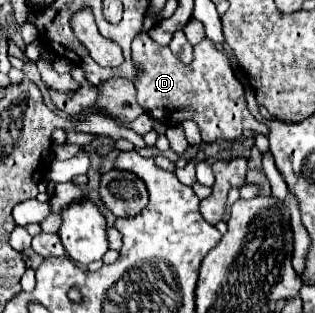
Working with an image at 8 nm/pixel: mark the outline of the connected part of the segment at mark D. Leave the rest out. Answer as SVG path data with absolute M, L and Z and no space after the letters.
M139 33L133 39L133 61L141 67L141 75L135 81L137 101L151 119L169 127L191 119L199 125L203 141L237 139L245 129L259 133L261 123L247 107L243 85L235 77L227 55L211 39L205 37L197 43L193 63L183 65L169 47L161 47L147 33Z

